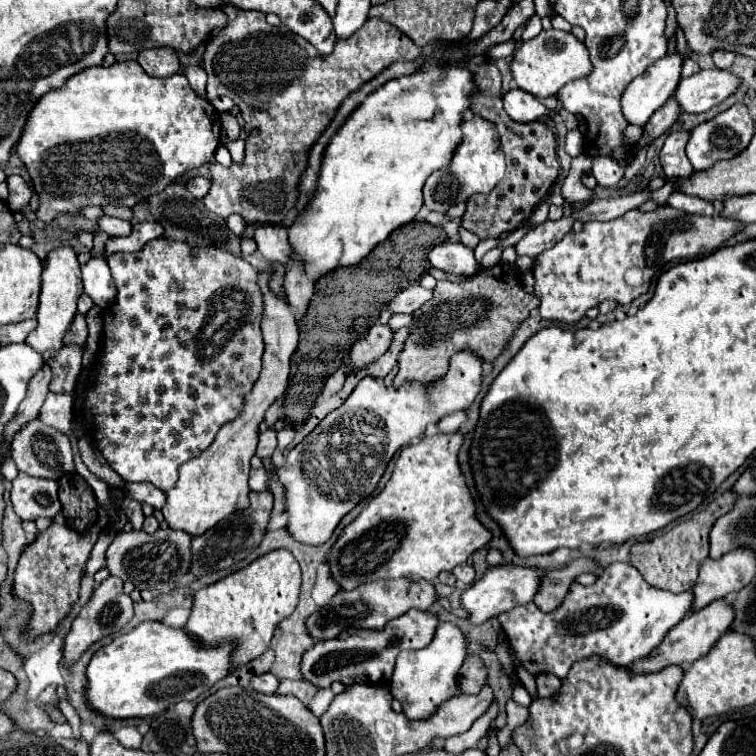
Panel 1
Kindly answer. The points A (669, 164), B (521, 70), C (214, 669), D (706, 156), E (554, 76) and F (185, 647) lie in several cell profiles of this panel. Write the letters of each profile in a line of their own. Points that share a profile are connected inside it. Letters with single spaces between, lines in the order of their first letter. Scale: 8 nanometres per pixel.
A
B E
C F
D

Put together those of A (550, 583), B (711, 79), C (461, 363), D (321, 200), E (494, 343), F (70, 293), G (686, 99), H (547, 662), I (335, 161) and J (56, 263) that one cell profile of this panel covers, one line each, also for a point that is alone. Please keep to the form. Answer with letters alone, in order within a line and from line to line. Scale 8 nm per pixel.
A
B G
C
D I
E
F J
H

